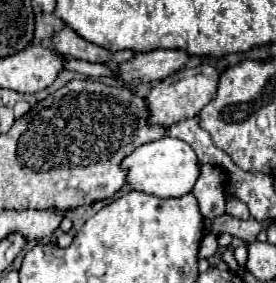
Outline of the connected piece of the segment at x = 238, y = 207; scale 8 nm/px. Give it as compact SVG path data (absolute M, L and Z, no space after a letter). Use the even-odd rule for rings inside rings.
M226 199L226 213L236 217L236 219L250 219L250 213L248 213L248 207L240 201L240 199Z

